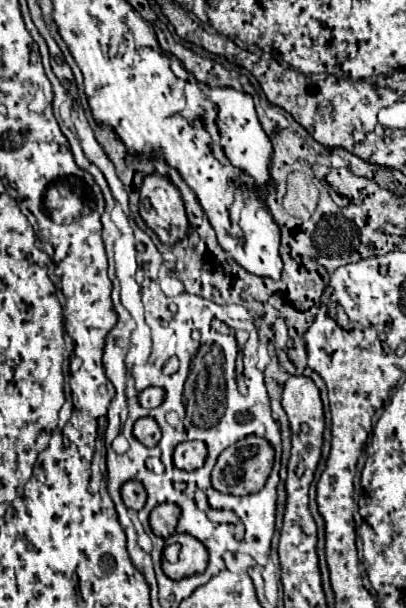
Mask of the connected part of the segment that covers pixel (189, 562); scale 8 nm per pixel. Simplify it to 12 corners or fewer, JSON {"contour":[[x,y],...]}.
{"contour":[[173,534],[167,544],[181,544],[175,564],[163,560],[167,578],[199,574],[209,554],[189,534]]}

